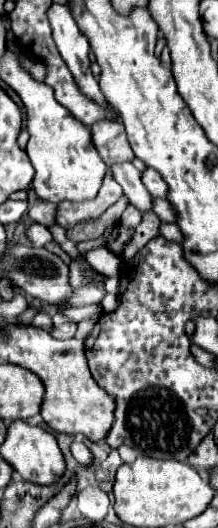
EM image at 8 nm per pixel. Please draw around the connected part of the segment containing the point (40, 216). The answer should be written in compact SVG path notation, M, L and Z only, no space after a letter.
M39 202L35 204L31 210L29 210L29 218L33 222L39 222L43 226L51 226L55 224L55 212L57 212L57 206L55 204L47 204L47 202Z

